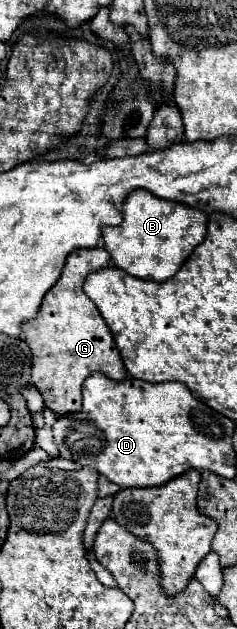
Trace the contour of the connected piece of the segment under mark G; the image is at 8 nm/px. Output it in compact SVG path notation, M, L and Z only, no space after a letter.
M104 247L76 249L70 253L60 279L44 295L38 315L22 323L22 341L28 343L32 353L32 385L42 393L44 405L56 417L72 415L82 409L80 389L84 379L94 371L104 373L112 381L128 379L128 371L122 365L108 325L104 323L96 305L82 291L86 277L92 271L104 269L108 265L110 255L104 251Z

